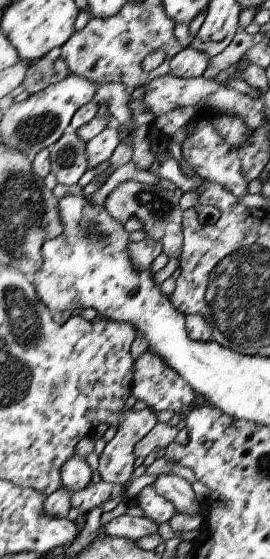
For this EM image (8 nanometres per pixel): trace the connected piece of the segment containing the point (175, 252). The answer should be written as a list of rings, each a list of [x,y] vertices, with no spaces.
[[[129,180],[128,182],[119,183],[109,197],[105,199],[105,209],[107,213],[115,219],[126,223],[131,217],[141,221],[142,230],[145,235],[153,241],[159,241],[162,245],[163,252],[170,258],[177,259],[182,252],[184,235],[183,235],[183,210],[179,206],[180,194],[178,191],[167,191],[159,185],[149,185],[146,183]]]

